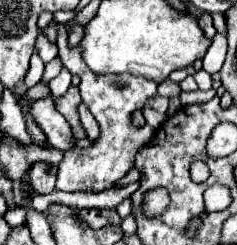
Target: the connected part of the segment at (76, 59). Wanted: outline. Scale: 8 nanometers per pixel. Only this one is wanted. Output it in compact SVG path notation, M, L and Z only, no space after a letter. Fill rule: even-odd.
M58 24L60 36L58 36L58 50L62 64L72 72L80 76L80 94L82 102L90 108L92 116L96 118L100 126L100 138L92 142L88 148L72 148L70 152L64 152L64 160L58 164L58 180L56 188L64 192L78 192L78 190L104 190L112 188L130 168L132 168L132 156L140 146L144 146L152 139L156 130L149 125L141 128L132 126L130 116L134 110L140 110L144 102L158 94L156 82L136 78L136 76L96 76L82 60L80 60L80 46L70 48L68 46L68 32L62 24Z

